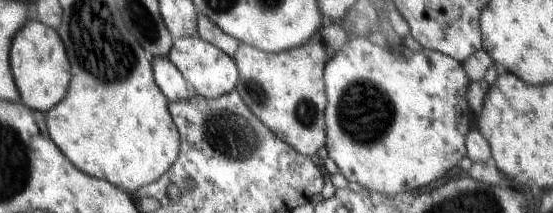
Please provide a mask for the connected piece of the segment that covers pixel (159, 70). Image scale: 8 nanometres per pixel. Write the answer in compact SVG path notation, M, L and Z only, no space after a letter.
M168 56L154 58L152 72L155 83L169 102L183 101L192 95L191 87L183 74L169 61Z

